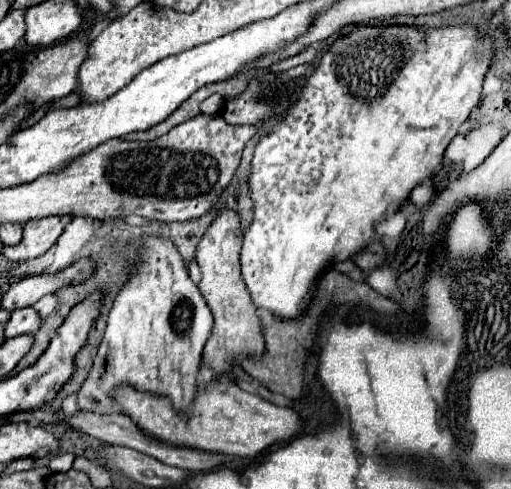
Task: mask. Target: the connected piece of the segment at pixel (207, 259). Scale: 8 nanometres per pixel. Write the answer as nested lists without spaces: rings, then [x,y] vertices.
[[[221,207],[205,235],[197,245],[197,263],[201,269],[199,289],[215,317],[213,333],[203,349],[203,363],[211,367],[217,377],[223,377],[231,371],[231,365],[237,363],[235,357],[259,357],[265,351],[265,339],[261,321],[257,317],[257,307],[251,301],[251,295],[241,277],[239,253],[243,243],[243,231],[239,225],[239,215],[235,209]]]

